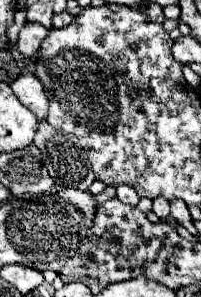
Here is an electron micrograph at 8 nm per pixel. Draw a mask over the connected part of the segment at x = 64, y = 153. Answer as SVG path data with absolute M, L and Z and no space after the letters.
M41 121L33 143L41 151L43 163L57 185L87 191L95 181L87 155L81 151L75 135L53 129L47 121Z

